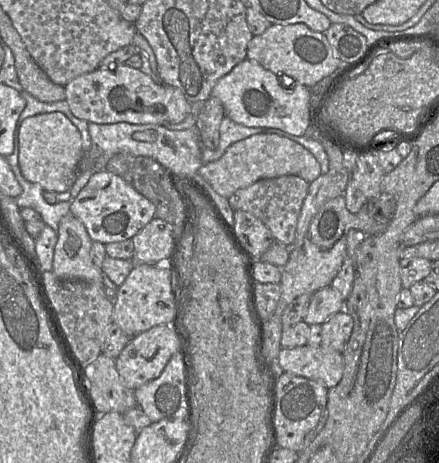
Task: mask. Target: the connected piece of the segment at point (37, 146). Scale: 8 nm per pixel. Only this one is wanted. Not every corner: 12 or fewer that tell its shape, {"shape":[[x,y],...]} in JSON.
{"shape":[[61,112],[26,118],[19,130],[23,177],[68,192],[84,157]]}

